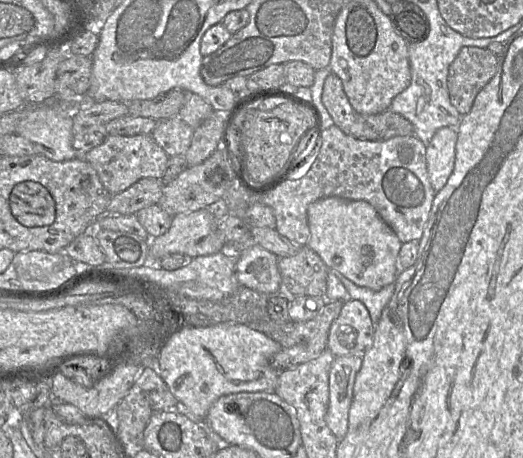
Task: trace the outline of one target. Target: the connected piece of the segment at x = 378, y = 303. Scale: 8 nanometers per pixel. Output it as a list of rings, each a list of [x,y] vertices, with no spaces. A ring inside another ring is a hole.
[[[328,268],[333,272],[346,288],[349,298],[360,300],[367,308],[374,324],[378,322],[384,307],[387,305],[394,292],[394,284],[387,285],[380,290],[372,290],[358,286],[339,271]]]

